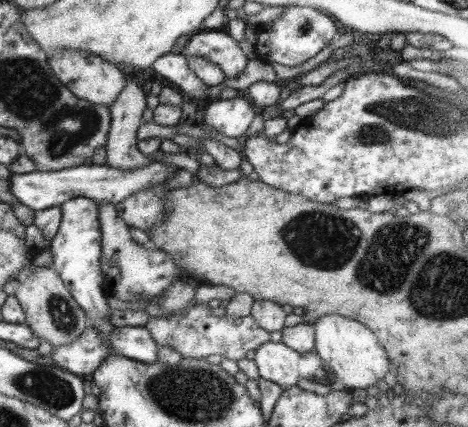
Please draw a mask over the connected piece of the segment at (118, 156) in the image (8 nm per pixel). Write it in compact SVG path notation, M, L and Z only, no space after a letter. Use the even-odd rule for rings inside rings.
M133 75L126 82L126 87L122 89L122 93L118 96L117 102L115 102L111 108L112 113L112 126L109 128L108 142L106 145L106 151L108 157L106 157L106 166L110 166L118 170L134 170L147 167L152 164L153 161L150 157L142 154L138 150L137 142L140 141L140 137L137 136L138 129L143 125L143 113L147 107L146 93L142 91L137 78Z

